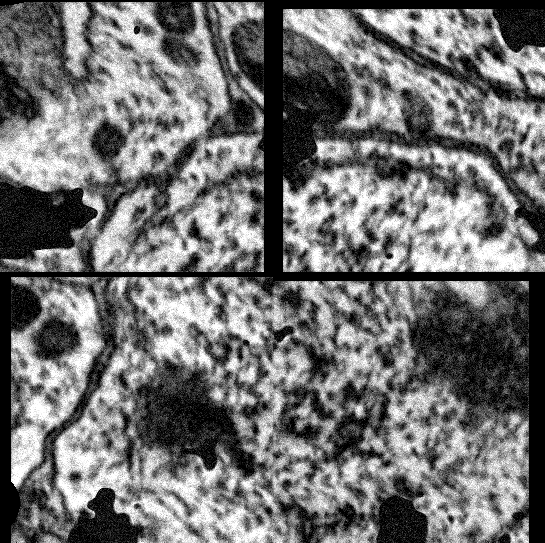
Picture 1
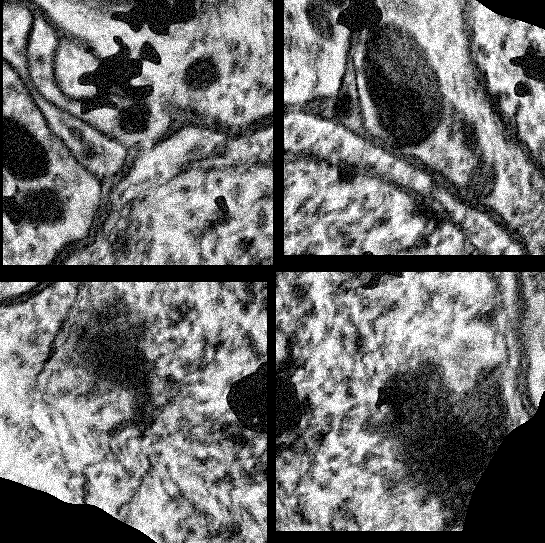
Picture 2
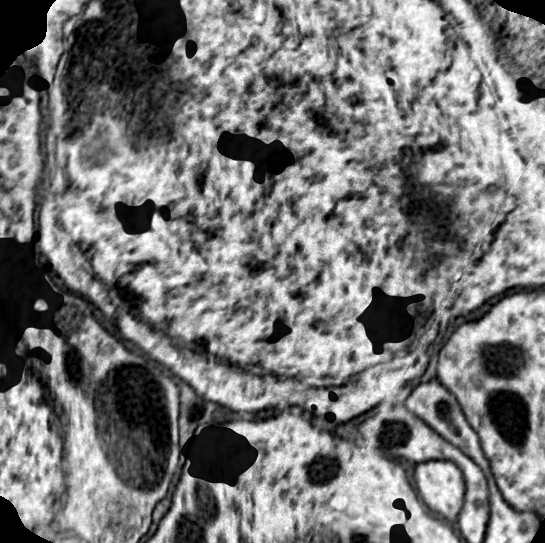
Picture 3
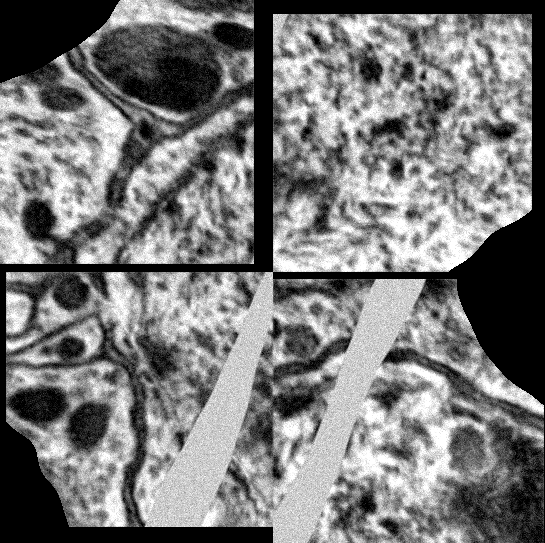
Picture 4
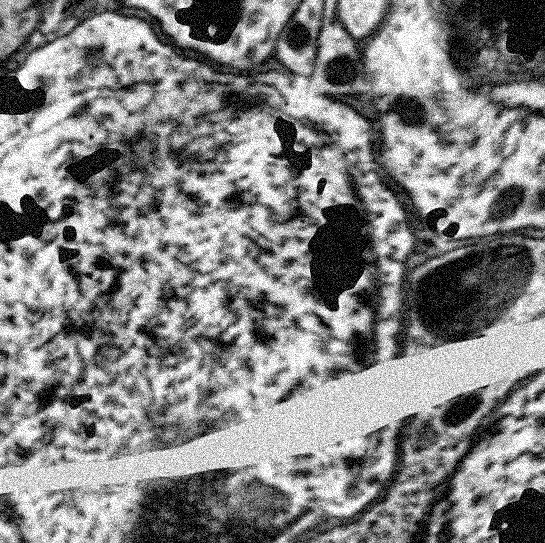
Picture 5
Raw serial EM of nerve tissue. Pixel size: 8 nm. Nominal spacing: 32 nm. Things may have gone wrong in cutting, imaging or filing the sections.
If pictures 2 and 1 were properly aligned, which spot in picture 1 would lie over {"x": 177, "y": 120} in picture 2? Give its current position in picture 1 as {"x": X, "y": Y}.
{"x": 108, "y": 196}

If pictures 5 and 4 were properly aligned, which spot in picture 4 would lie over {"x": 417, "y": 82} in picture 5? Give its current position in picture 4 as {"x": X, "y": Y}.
{"x": 10, "y": 231}

